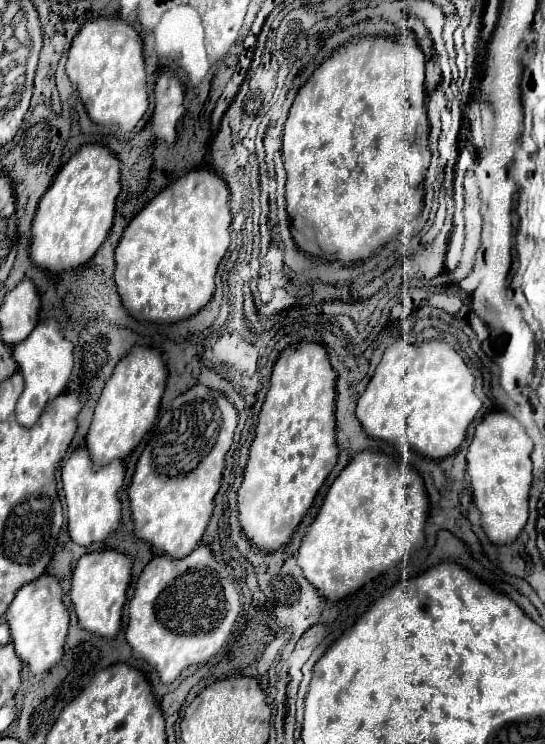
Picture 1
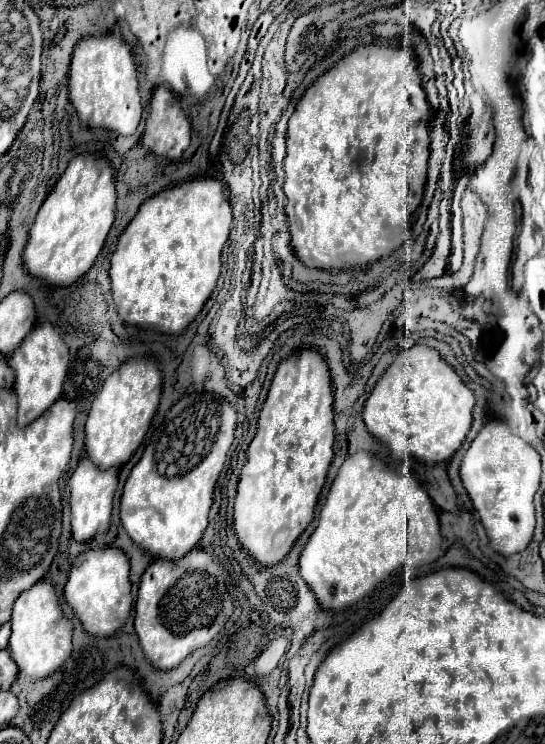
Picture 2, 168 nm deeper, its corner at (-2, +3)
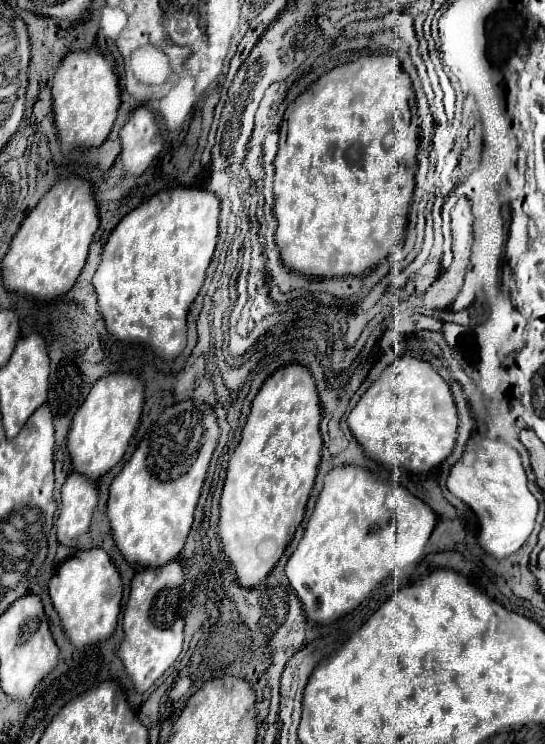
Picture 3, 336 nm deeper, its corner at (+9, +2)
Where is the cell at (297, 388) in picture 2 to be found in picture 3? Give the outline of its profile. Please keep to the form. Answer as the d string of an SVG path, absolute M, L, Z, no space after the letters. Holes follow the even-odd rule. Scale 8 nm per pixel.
M300 364L278 368L252 402L242 440L228 462L218 536L242 588L258 586L300 526L320 464L322 410L314 378Z

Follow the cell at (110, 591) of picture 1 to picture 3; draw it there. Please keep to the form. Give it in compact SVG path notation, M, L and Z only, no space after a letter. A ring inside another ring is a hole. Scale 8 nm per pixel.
M92 548L78 552L76 556L68 558L58 572L50 580L50 598L60 616L62 628L68 640L76 646L98 644L112 636L118 614L120 614L120 600L122 600L122 584L112 564L110 556L102 548Z

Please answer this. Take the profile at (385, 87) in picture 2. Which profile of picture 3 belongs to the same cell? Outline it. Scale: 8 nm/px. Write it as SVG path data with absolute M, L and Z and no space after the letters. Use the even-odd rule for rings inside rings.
M374 54L358 58L356 62L336 66L328 74L324 74L320 80L316 80L306 92L302 92L284 114L282 122L282 136L280 136L280 148L274 160L274 216L278 220L276 230L276 246L280 248L280 260L286 268L308 274L308 276L362 276L366 270L374 268L378 262L382 262L394 244L402 242L406 224L408 224L408 210L412 202L412 192L416 186L416 152L418 152L418 114L416 114L416 98L412 90L410 76L402 68L400 60L394 54Z

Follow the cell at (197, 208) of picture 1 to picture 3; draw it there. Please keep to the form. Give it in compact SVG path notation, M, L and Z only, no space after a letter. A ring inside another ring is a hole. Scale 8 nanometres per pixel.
M174 188L158 192L120 220L94 274L98 308L114 338L150 346L164 360L174 360L184 350L186 314L216 248L218 214L220 200L214 192Z

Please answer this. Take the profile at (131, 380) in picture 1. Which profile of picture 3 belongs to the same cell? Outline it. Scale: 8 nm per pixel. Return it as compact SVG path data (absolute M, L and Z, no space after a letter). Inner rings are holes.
M108 374L92 386L84 404L74 416L66 438L66 448L72 458L72 466L78 474L88 476L90 480L98 480L122 460L130 438L138 428L142 404L144 386L132 374Z

